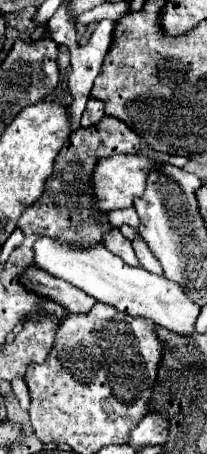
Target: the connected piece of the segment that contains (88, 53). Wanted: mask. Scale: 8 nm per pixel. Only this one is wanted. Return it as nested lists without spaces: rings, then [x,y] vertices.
[[[102,20],[102,22],[98,22],[98,26],[96,26],[96,30],[86,46],[76,44],[70,48],[72,72],[68,76],[68,90],[74,98],[70,104],[72,130],[76,130],[80,126],[80,116],[84,112],[88,98],[90,98],[94,78],[100,72],[102,60],[110,48],[112,30],[114,30],[114,22]]]

